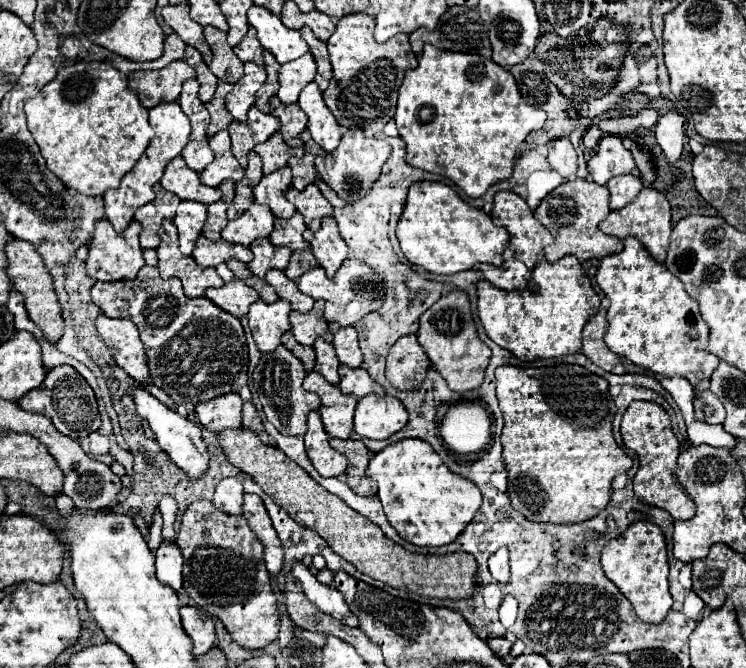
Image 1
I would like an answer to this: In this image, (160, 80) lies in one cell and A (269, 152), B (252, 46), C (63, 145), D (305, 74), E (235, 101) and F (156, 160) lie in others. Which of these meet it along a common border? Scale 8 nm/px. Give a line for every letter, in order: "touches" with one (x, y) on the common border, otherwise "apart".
A: apart
B: apart
C: touches (136, 94)
D: apart
E: apart
F: touches (164, 102)

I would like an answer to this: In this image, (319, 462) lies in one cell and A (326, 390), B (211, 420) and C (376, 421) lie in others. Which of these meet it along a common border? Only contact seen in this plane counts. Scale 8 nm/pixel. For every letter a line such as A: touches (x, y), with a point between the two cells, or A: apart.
A: touches (323, 424)
B: apart
C: apart

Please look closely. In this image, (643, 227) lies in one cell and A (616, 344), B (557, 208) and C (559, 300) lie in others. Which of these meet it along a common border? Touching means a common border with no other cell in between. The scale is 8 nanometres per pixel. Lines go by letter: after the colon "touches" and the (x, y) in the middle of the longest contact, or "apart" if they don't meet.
A: touches (645, 248)
B: touches (607, 233)
C: apart

